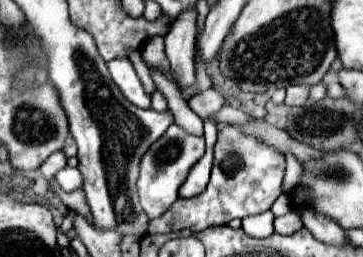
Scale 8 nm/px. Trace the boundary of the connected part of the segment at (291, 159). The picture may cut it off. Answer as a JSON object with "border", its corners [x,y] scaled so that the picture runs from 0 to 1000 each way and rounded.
{"border":[[[791,591],[785,599],[785,623],[791,623],[791,677],[785,677],[785,700],[780,700],[780,739],[785,747],[796,747],[796,739],[807,739],[824,708],[824,693],[829,693],[829,638],[824,638],[824,623],[802,599],[802,591]]]}

